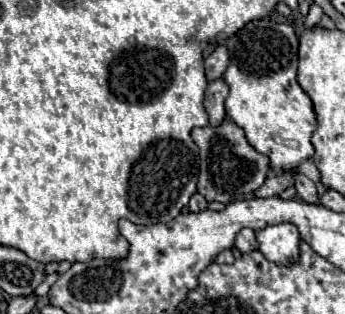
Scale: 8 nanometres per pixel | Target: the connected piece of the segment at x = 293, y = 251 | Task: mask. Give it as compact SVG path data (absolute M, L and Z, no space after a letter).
M273 224L257 232L259 252L275 264L291 264L299 258L299 232L295 224Z

